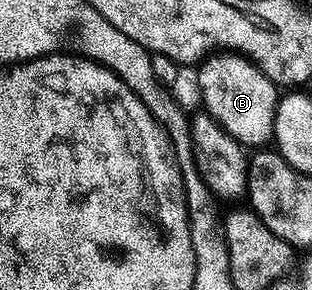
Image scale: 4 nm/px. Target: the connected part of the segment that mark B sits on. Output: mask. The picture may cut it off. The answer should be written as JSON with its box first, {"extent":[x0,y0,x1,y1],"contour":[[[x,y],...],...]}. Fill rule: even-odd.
{"extent":[197,53,281,149],"contour":[[[215,53],[204,58],[198,64],[197,70],[199,70],[199,95],[207,106],[204,107],[206,114],[214,117],[220,127],[225,128],[237,142],[243,144],[244,148],[259,149],[272,142],[275,134],[275,106],[279,103],[281,95],[276,84],[271,83],[269,77],[261,73],[261,69],[257,69],[251,60],[243,58],[242,55]]]}

